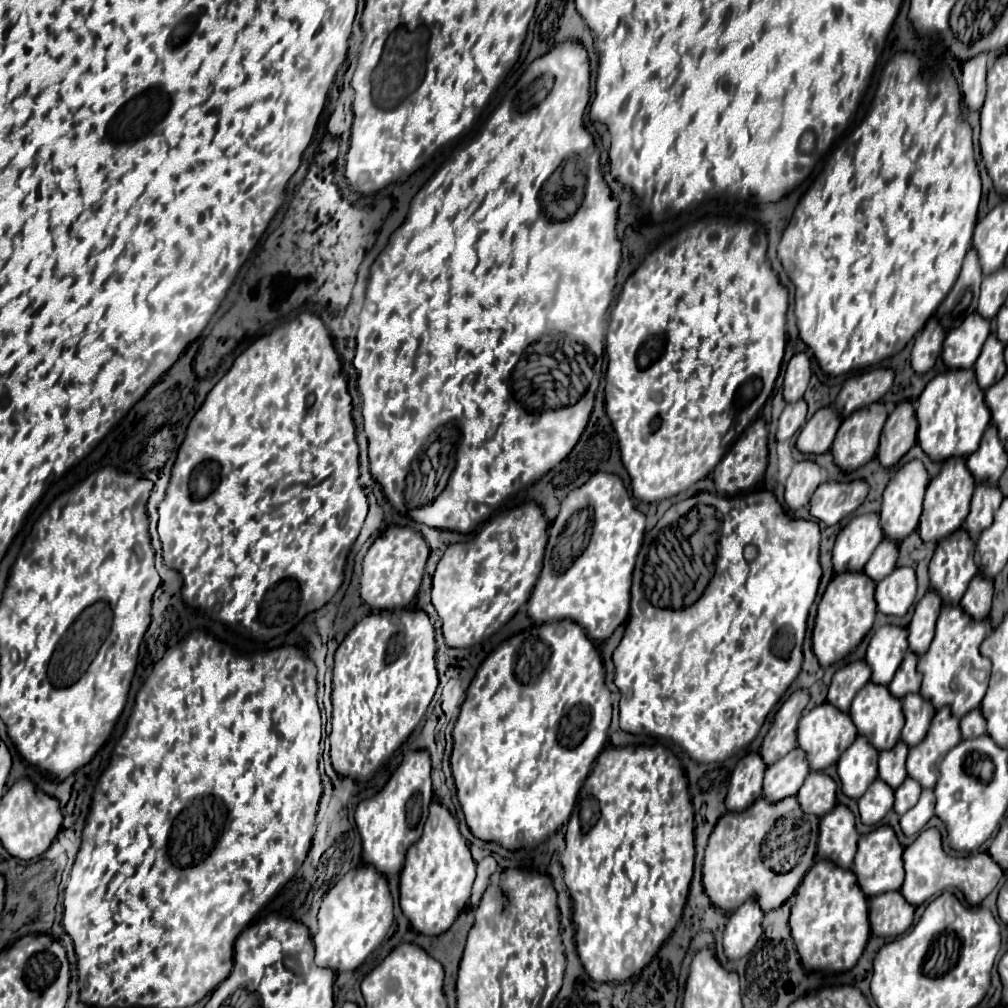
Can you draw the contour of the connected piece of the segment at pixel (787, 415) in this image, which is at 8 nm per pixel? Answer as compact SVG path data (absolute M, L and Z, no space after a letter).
M798 399L794 403L786 403L780 419L778 419L778 433L776 439L790 439L806 421L806 401Z

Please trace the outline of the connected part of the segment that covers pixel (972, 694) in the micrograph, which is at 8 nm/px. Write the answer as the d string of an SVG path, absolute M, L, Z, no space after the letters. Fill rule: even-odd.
M944 605L936 623L936 635L926 653L918 657L918 671L922 673L922 687L920 695L930 699L936 709L950 705L954 717L964 717L968 711L976 709L986 693L988 675L990 675L990 661L980 655L980 643L990 633L990 619L974 621L960 605ZM970 669L980 671L982 677L976 681L970 675Z

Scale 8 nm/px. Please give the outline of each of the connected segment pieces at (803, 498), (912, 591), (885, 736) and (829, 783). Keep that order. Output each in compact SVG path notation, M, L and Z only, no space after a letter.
M804 459L794 463L792 473L786 479L786 491L784 491L784 499L788 507L796 511L798 507L806 505L820 481L822 481L822 471L816 461Z
M896 567L876 585L878 611L902 617L916 599L916 573L912 567Z
M868 681L856 693L850 717L858 727L858 733L866 735L878 751L894 747L900 739L900 729L904 725L902 701L896 699L884 685Z
M810 771L796 797L802 811L822 817L836 805L834 793L836 793L836 783L826 773Z

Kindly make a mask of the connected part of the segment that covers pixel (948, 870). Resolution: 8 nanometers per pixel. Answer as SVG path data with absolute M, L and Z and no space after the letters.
M936 827L924 829L912 845L904 849L904 869L906 879L902 883L902 895L912 905L920 905L940 895L946 889L960 889L970 905L978 905L1004 877L1002 867L992 859L990 853L970 853L966 857L952 857L942 849L942 835Z

